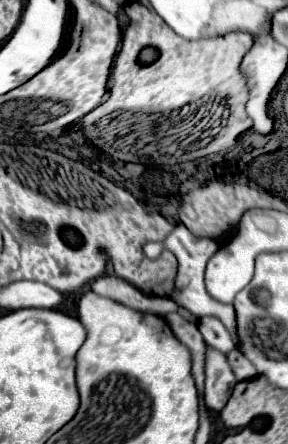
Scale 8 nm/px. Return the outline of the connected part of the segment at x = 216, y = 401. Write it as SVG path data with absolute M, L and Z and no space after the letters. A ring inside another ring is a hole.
M206 344L206 380L204 380L206 406L210 410L222 410L236 382L238 380L232 374L226 356L210 348L210 344Z

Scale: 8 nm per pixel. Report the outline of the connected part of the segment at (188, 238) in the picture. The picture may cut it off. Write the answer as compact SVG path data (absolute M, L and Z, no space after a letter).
M176 224L176 228L160 244L166 244L166 250L170 250L178 258L178 276L176 276L176 290L172 294L172 300L174 302L180 302L184 308L188 308L198 318L208 316L208 314L218 316L224 322L224 326L230 330L230 334L232 334L234 332L234 326L236 326L232 304L218 304L216 300L212 300L208 296L208 292L204 288L206 260L218 250L218 242L212 240L212 238L198 238L184 224Z

